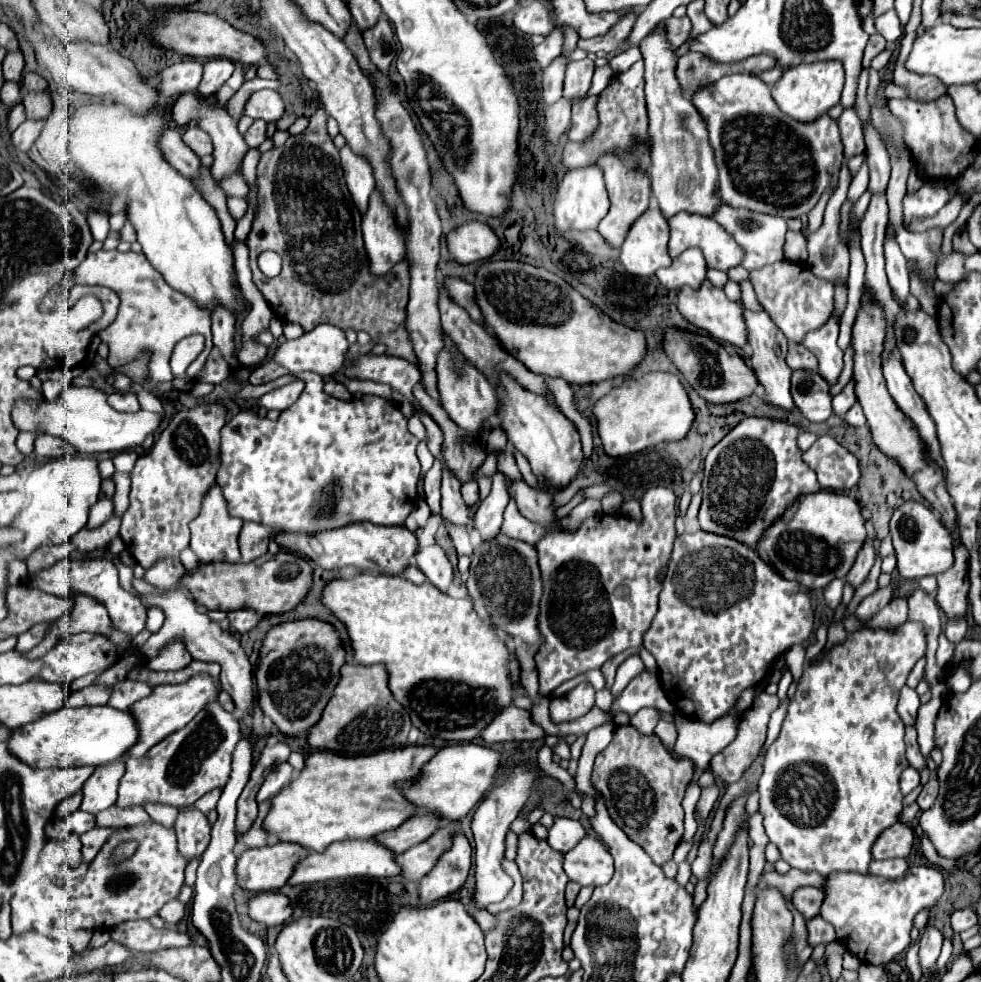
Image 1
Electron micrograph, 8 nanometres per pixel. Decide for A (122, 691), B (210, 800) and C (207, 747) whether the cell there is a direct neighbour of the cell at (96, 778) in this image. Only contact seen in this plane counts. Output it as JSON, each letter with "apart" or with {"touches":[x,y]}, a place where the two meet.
{"A":"apart","B":"apart","C":{"touches":[120,780]}}

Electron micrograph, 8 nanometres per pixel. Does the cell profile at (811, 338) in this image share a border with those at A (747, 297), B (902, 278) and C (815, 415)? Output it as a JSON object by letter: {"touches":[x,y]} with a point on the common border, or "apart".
{"A":"apart","B":"apart","C":{"touches":[824,378]}}

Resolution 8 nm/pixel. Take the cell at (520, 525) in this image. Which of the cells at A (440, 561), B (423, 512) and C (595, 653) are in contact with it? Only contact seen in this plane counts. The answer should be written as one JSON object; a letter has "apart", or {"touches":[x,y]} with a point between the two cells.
{"A":"apart","B":"apart","C":{"touches":[540,538]}}

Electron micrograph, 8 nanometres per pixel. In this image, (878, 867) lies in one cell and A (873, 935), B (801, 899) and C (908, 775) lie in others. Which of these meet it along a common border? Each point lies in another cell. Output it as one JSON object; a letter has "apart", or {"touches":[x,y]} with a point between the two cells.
{"A":{"touches":[887,877]},"B":"apart","C":"apart"}

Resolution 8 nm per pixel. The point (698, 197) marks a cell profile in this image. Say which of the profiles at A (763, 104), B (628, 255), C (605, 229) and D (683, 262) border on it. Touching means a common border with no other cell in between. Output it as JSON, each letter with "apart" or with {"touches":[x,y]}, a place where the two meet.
{"A":{"touches":[709,144]},"B":{"touches":[660,209]},"C":{"touches":[649,183]},"D":"apart"}

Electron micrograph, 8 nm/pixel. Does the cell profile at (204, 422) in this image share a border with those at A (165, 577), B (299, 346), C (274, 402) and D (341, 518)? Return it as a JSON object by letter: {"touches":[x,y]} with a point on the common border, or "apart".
{"A":{"touches":[160,560]},"B":"apart","C":"apart","D":{"touches":[220,452]}}

